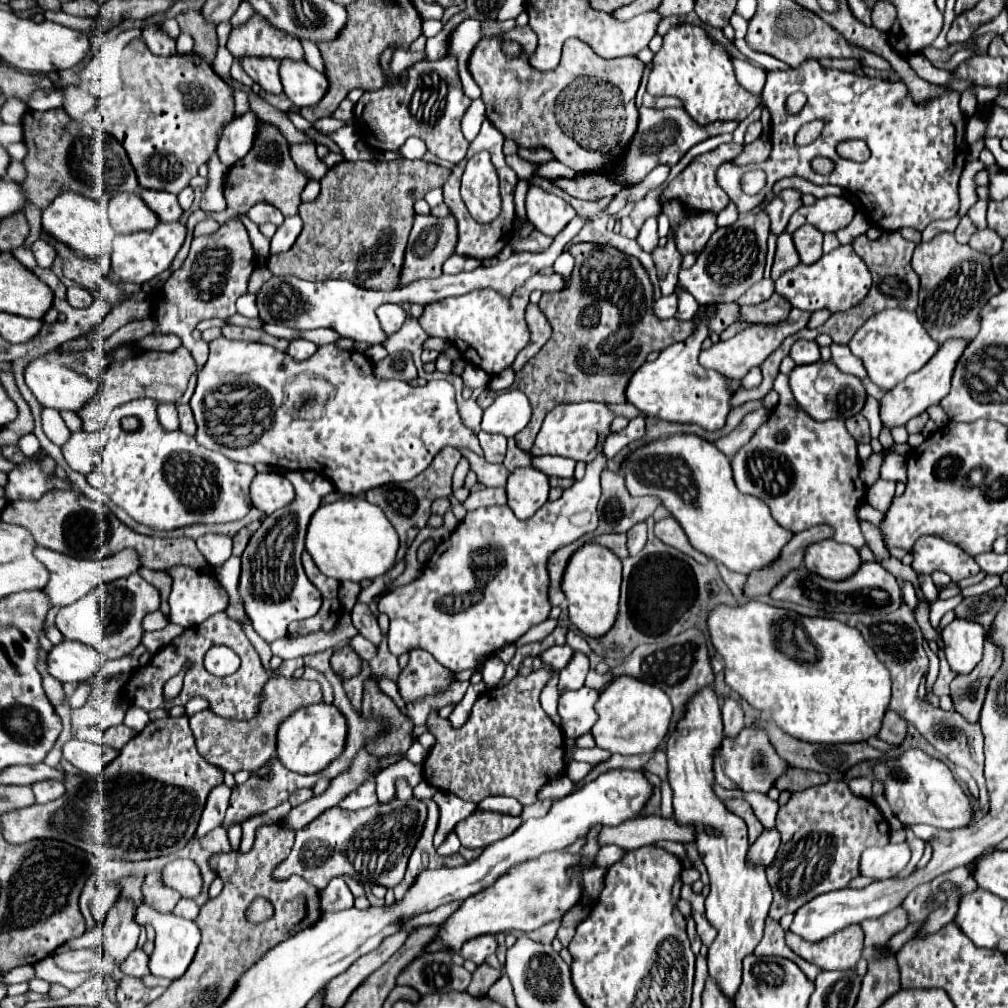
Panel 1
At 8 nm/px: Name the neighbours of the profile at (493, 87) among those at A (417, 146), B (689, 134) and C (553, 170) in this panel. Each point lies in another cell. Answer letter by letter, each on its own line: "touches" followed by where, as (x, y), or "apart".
A: apart
B: touches (636, 128)
C: touches (565, 165)

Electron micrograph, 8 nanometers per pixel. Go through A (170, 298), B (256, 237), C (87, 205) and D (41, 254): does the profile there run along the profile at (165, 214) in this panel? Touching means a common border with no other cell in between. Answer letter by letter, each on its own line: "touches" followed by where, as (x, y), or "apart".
A: apart
B: apart
C: apart
D: apart

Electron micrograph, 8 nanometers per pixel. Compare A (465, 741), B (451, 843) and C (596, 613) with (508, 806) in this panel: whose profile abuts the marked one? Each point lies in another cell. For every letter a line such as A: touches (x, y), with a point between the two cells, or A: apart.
A: touches (502, 795)
B: apart
C: apart

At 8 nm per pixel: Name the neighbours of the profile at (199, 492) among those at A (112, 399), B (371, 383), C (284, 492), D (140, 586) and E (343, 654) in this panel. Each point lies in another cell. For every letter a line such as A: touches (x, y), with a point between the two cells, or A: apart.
A: touches (130, 401)
B: touches (221, 453)
C: touches (248, 490)
D: apart
E: apart

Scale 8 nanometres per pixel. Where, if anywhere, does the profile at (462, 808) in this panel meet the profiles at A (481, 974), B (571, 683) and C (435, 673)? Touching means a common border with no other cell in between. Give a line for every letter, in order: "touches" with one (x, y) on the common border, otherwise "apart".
A: apart
B: apart
C: apart

